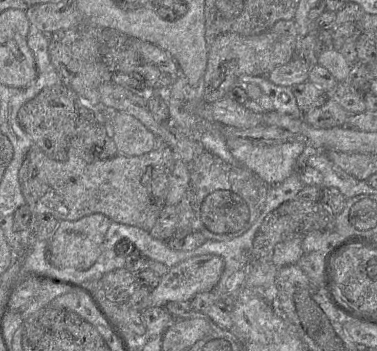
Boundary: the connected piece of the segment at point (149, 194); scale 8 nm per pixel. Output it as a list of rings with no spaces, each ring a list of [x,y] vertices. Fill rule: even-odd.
[[[73,136],[67,146],[67,160],[57,161],[49,158],[37,145],[28,150],[18,172],[21,192],[30,209],[31,217],[37,214],[50,214],[57,220],[75,221],[82,217],[101,213],[111,221],[137,226],[149,232],[166,204],[169,178],[175,163],[175,155],[169,146],[155,147],[150,152],[138,156],[118,153],[108,159],[99,159],[94,148],[88,148],[84,137]]]

